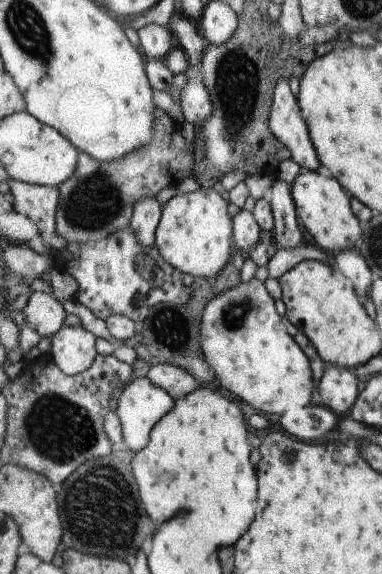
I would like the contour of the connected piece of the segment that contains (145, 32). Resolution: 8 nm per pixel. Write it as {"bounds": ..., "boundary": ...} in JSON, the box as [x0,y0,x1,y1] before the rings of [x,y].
{"bounds":[138,24,178,59],"boundary":[[[150,24],[138,30],[140,47],[152,59],[164,59],[178,45],[178,40],[169,26]]]}

